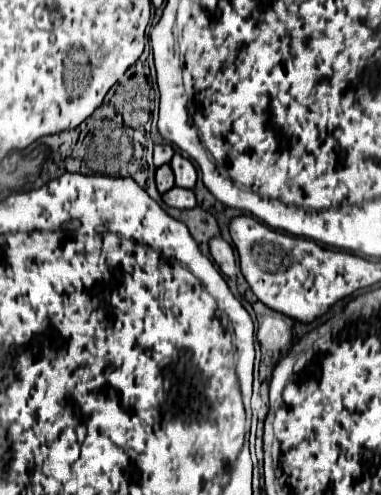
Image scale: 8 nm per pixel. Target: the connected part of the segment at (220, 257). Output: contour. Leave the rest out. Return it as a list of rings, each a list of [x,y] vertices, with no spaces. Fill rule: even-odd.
[[[213,238],[209,242],[209,246],[211,246],[211,256],[213,256],[215,264],[219,266],[219,270],[225,276],[229,276],[231,280],[235,280],[237,274],[239,274],[239,266],[237,266],[237,260],[235,260],[233,248],[223,238]]]

